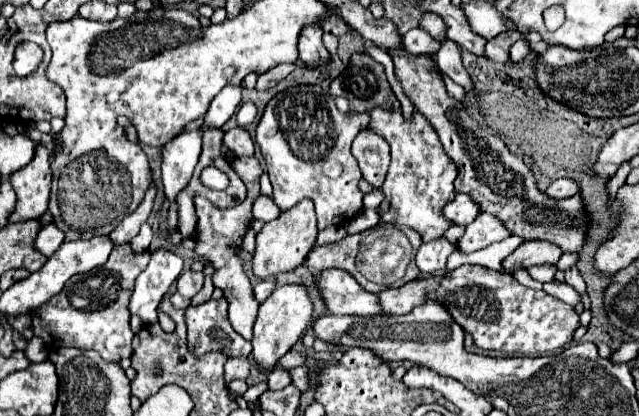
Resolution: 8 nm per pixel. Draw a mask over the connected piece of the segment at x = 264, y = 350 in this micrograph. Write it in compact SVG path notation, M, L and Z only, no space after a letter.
M284 284L274 288L274 292L260 304L258 318L254 324L252 356L262 370L272 370L278 358L282 358L300 340L302 332L310 326L312 314L314 314L314 304L310 298L310 290L304 284Z

